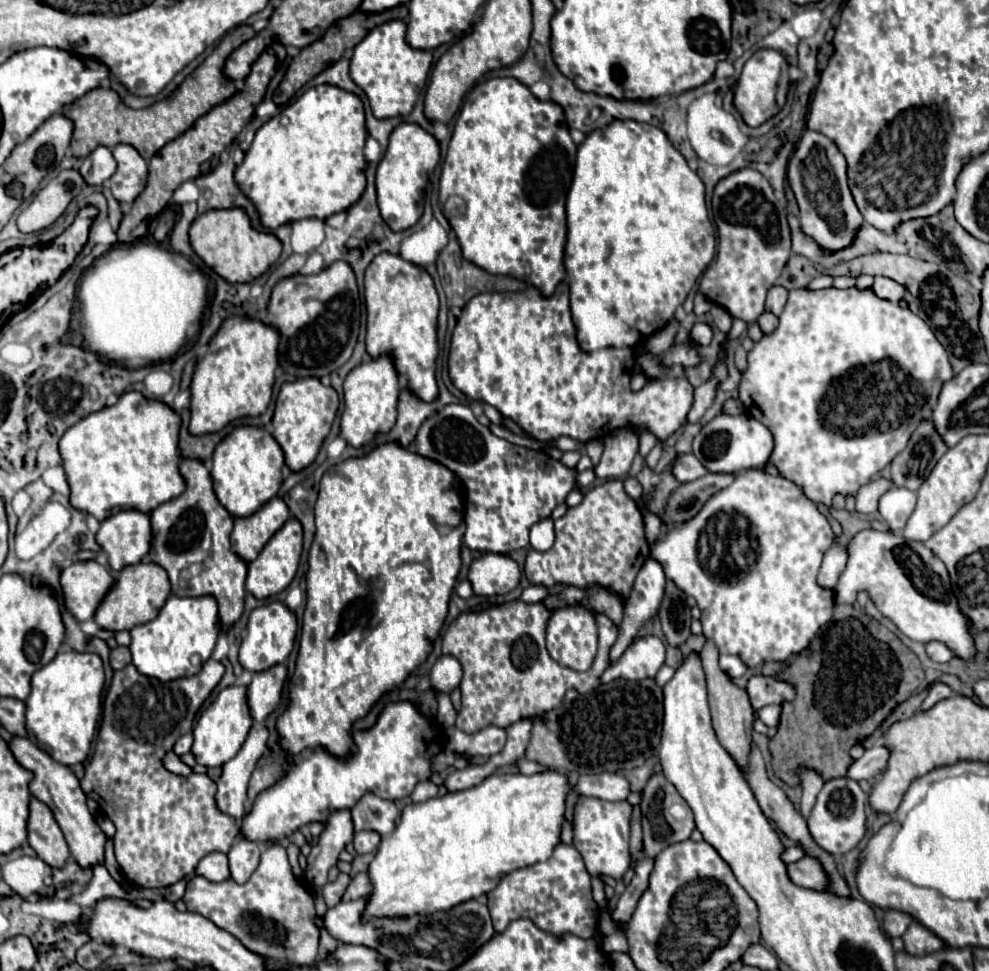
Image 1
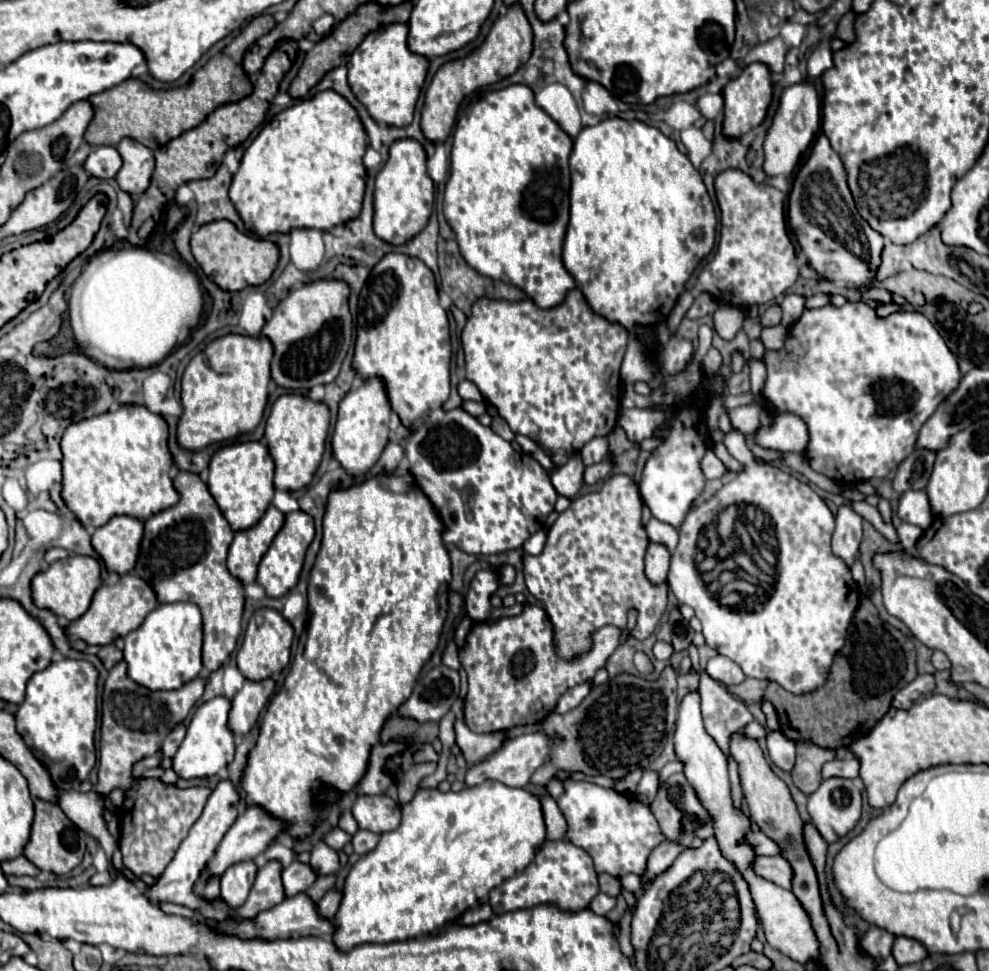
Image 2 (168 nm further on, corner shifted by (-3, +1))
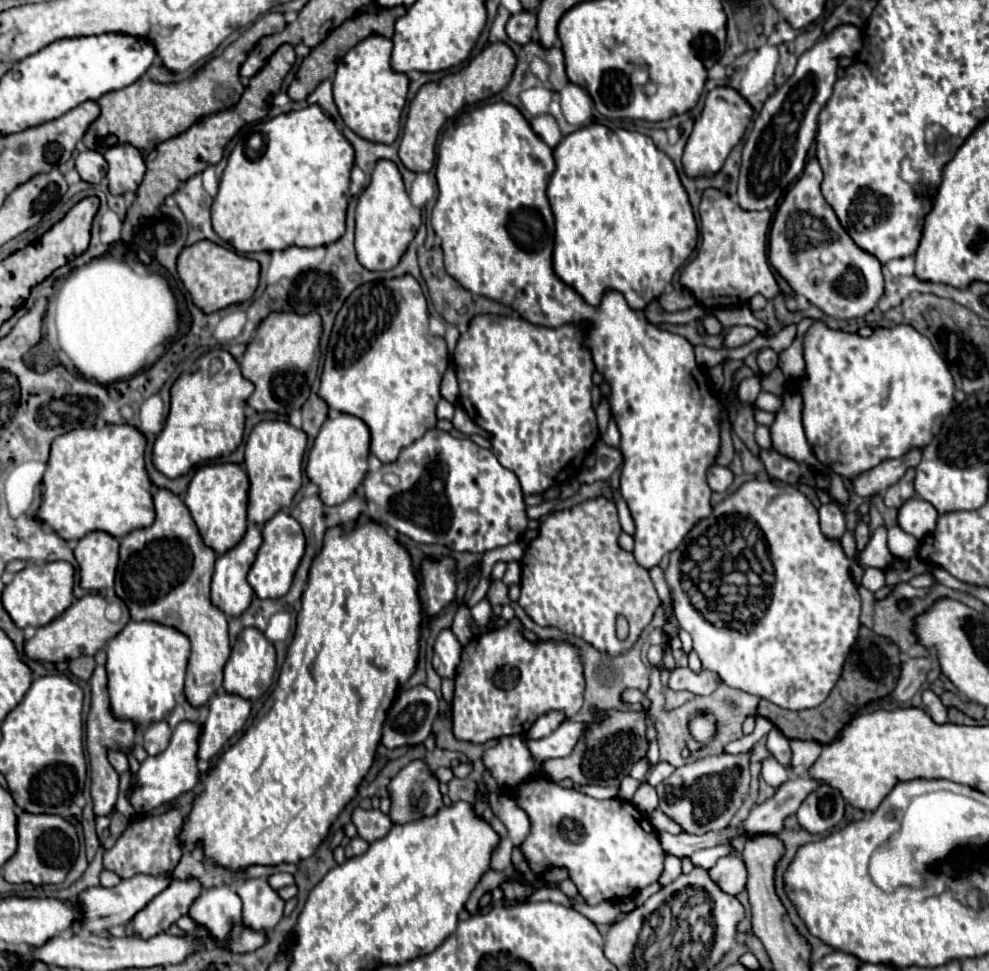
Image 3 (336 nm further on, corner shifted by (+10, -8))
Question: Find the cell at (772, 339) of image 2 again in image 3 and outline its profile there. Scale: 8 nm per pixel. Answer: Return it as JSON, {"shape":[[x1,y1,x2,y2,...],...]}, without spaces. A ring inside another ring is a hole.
{"shape":[[762,349,762,351,758,353,758,367,760,367,762,375,770,375,770,373,776,369,776,365,778,365,778,355,776,355,776,351,772,351,772,349]]}

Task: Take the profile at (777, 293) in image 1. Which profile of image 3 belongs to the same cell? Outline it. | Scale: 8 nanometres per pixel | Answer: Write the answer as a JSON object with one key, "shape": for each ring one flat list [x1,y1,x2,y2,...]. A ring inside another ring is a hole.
{"shape":[[730,327,730,329,726,331,726,335,724,335,722,347,724,347,724,349,734,349,734,347,746,345,746,343,750,343,756,335,758,335,758,329,754,329,754,327]]}

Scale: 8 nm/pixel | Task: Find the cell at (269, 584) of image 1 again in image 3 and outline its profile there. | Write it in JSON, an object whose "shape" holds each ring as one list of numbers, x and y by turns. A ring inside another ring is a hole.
{"shape":[[278,511,266,525,262,527,262,545,256,555,256,561,248,573,248,583,260,599,278,599,288,593,294,573,304,555,304,533,300,523,292,515,284,515,286,511]]}

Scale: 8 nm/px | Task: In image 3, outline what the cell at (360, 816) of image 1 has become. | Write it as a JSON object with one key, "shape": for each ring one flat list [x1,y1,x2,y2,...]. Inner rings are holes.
{"shape":[[356,807,352,813,352,821,358,829,358,835,368,843,382,839,392,829,390,819,380,809,368,809,366,811,366,809]]}

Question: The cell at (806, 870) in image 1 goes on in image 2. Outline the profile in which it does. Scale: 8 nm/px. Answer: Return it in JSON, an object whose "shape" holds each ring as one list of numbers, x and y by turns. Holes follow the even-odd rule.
{"shape":[[757,856,755,872,759,872,759,876,763,876,783,888,791,888,791,884,793,884,793,868,791,868,789,860,783,856,775,856,775,858]]}

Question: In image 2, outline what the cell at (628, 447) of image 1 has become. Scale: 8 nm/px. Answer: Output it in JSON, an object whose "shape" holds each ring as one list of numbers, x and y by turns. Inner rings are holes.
{"shape":[[603,460,603,462,599,462,599,464,593,464,593,466,587,466,585,468,585,484,595,484,597,480,601,480,601,478,607,478,609,474,611,474,611,470,613,470,613,460]]}

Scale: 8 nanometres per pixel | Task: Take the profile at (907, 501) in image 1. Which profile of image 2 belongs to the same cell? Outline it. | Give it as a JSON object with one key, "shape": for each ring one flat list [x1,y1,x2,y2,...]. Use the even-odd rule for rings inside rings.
{"shape":[[907,490,907,492,903,492,899,496,897,516,907,524,915,524,915,526,925,530,933,520,925,490]]}

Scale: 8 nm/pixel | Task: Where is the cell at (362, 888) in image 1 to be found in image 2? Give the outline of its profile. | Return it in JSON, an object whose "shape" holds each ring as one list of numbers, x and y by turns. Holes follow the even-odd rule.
{"shape":[[339,888,329,890,329,892,317,902,317,906,319,906,319,914,321,914,323,918,333,918,333,916,337,914,337,910,339,910,341,898,343,898,343,892,341,892]]}

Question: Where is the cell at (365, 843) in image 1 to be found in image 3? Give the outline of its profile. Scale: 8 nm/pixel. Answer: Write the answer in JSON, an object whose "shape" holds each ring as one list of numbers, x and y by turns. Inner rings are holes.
{"shape":[[354,837,354,839,348,843,348,847,346,847,346,857,348,857,348,859,350,859,350,857,358,857,358,855,362,855,366,849,368,849,368,843,366,843,364,839,360,839,360,837]]}

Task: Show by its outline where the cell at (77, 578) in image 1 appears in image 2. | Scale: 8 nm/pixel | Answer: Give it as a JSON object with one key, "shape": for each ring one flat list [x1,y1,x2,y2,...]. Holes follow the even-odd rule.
{"shape":[[71,556,67,560,53,562,49,570,39,572,31,582,35,604,39,604,39,608,53,610,57,616,63,616,69,622,81,618,89,610,91,598,99,586,101,586,101,566,95,558,89,556]]}

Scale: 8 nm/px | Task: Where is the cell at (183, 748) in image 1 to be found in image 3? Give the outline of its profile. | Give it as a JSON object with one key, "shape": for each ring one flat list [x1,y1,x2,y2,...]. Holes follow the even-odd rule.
{"shape":[[158,721,158,723,150,725,150,729,146,729,142,735,142,743,144,743,148,755,162,753,166,749,168,741,170,741,170,727,166,721]]}

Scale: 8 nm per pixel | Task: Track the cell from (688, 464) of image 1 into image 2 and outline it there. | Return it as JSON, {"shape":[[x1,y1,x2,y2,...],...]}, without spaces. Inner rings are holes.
{"shape":[[707,450,703,460,701,460,701,470,705,474,705,478,721,478,727,470,723,468,723,462,713,454,713,450]]}

